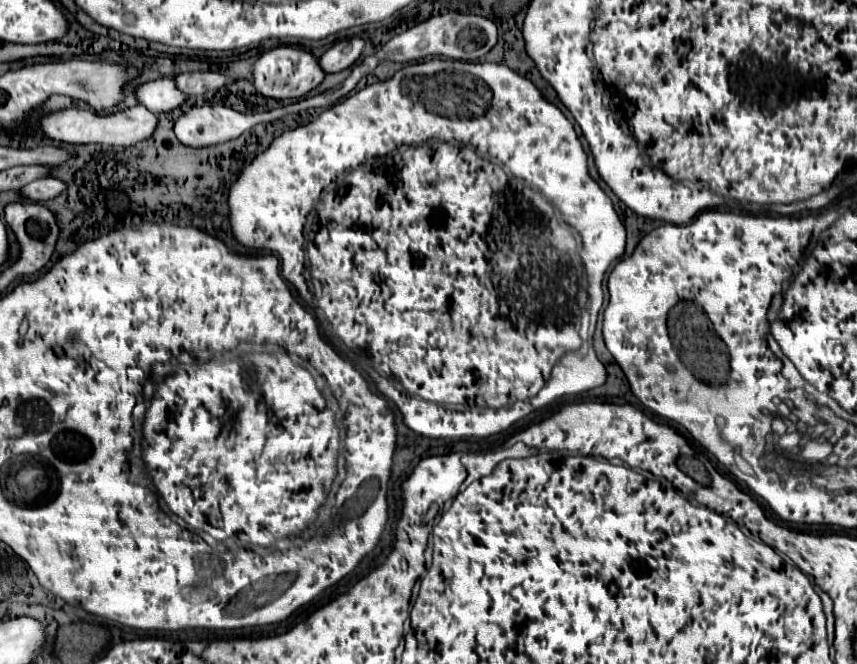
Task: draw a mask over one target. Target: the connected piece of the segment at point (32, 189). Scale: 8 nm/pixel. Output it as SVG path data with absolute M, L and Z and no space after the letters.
M42 178L42 180L34 180L30 184L26 184L22 190L20 190L26 198L30 200L36 200L36 202L44 202L44 200L52 200L56 198L58 194L66 192L66 182L60 180L60 178Z

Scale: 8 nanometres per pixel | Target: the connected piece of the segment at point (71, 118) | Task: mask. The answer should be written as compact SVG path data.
M134 106L126 108L118 114L110 116L100 116L92 110L80 110L80 108L70 108L62 112L48 114L46 118L40 120L40 132L68 144L104 144L104 146L134 146L142 140L148 140L158 128L158 114L146 110L146 106Z

